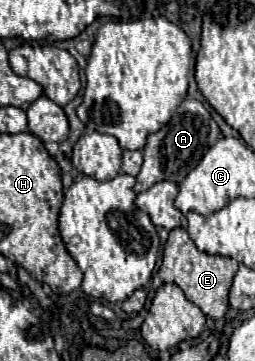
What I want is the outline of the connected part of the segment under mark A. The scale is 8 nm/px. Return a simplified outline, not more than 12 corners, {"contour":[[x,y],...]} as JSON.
{"contour":[[196,99],[124,151],[122,171],[136,193],[158,181],[180,183],[220,139]]}

